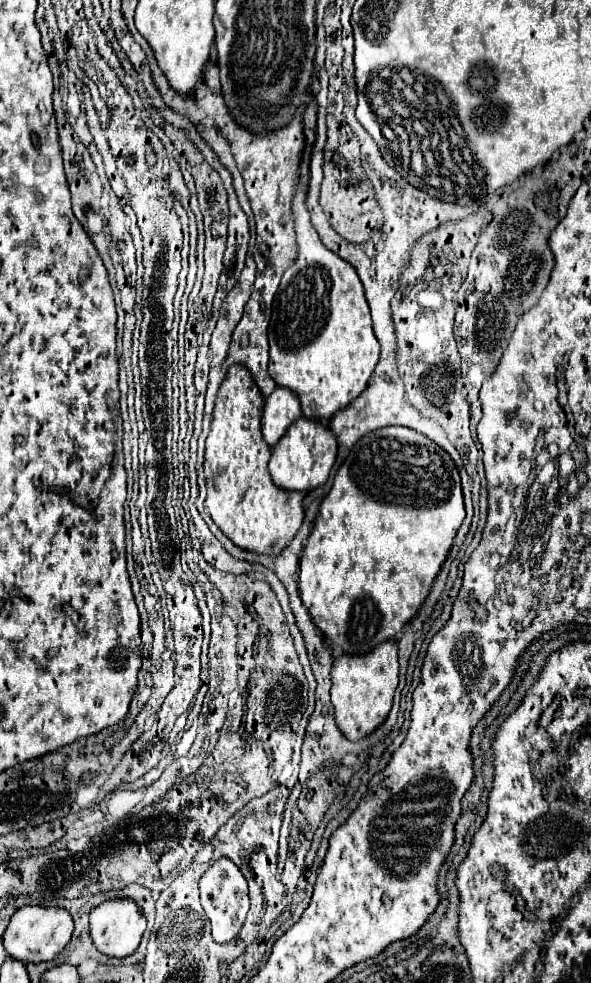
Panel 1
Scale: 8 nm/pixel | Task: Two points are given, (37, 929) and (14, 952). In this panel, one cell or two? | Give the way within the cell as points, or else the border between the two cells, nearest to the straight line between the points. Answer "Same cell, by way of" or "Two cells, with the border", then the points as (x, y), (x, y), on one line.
Same cell, by way of (25, 940)

